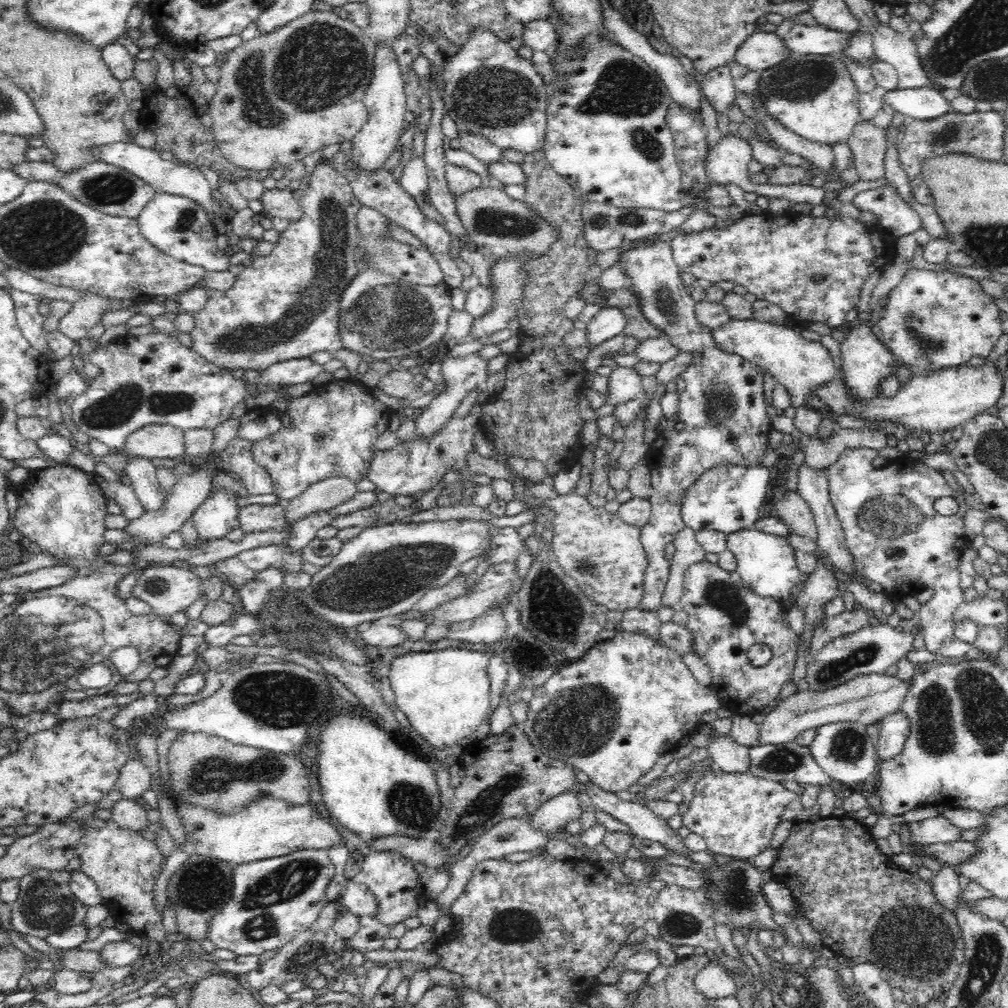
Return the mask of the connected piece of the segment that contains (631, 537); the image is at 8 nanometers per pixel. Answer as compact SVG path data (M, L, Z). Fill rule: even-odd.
M574 491L557 498L548 498L544 502L544 506L554 509L555 512L552 521L554 529L554 536L551 538L552 553L561 564L563 571L571 576L590 598L608 610L625 611L637 608L642 600L642 579L647 567L646 553L640 538L641 529L626 524L617 513L612 514L604 507L596 508L590 505L586 497L579 496Z

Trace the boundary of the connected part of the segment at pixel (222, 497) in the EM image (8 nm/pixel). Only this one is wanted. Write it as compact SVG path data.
M218 485L211 496L194 511L193 525L207 541L224 538L228 532L240 527L238 496Z

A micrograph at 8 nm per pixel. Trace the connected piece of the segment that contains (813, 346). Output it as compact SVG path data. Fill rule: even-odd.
M753 318L730 319L724 326L713 330L713 339L720 350L735 353L746 361L762 367L774 377L774 380L788 391L791 406L796 409L806 406L806 397L812 394L812 390L830 383L837 376L836 366L828 348L825 348L820 341L804 339L799 332L785 324L777 325Z

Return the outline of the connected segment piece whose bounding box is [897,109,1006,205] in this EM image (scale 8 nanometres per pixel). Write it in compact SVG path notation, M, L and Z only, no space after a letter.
M991 111L962 114L959 112L943 114L928 120L907 120L898 140L898 155L902 170L912 184L914 200L920 204L932 205L934 197L922 178L922 163L933 157L946 154L974 156L988 162L999 162L1004 152L1004 131L1006 123L1002 112Z

